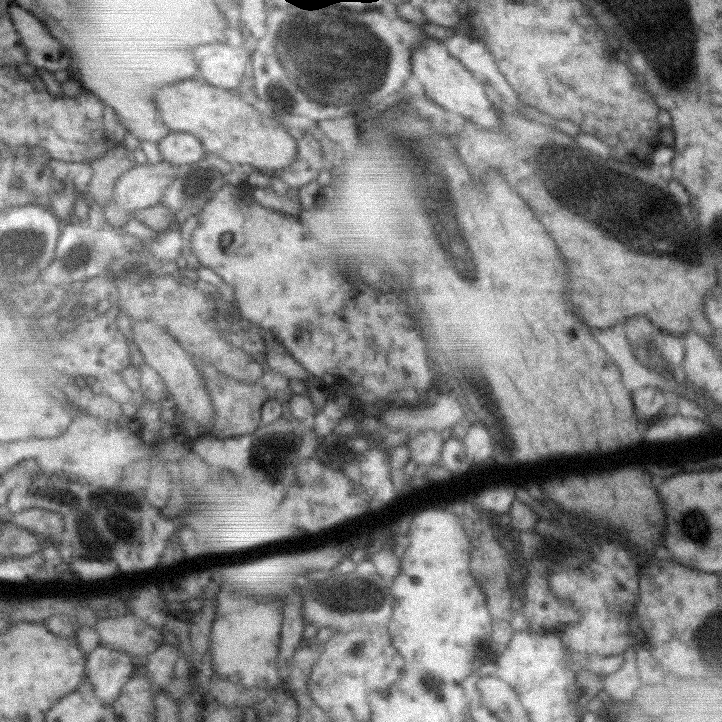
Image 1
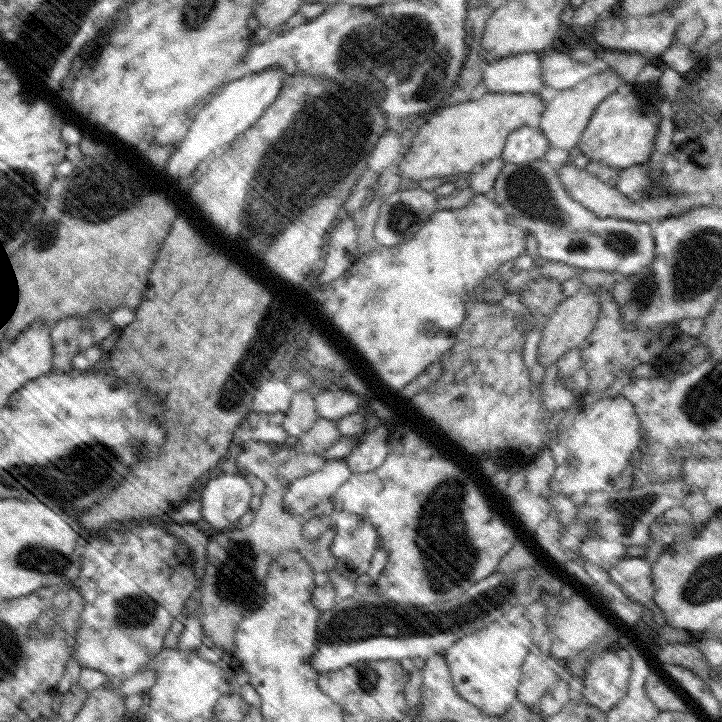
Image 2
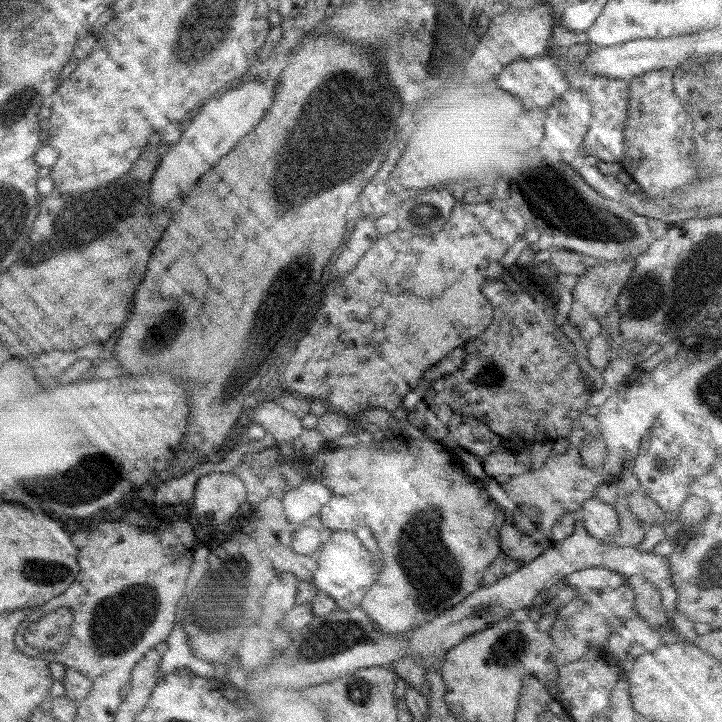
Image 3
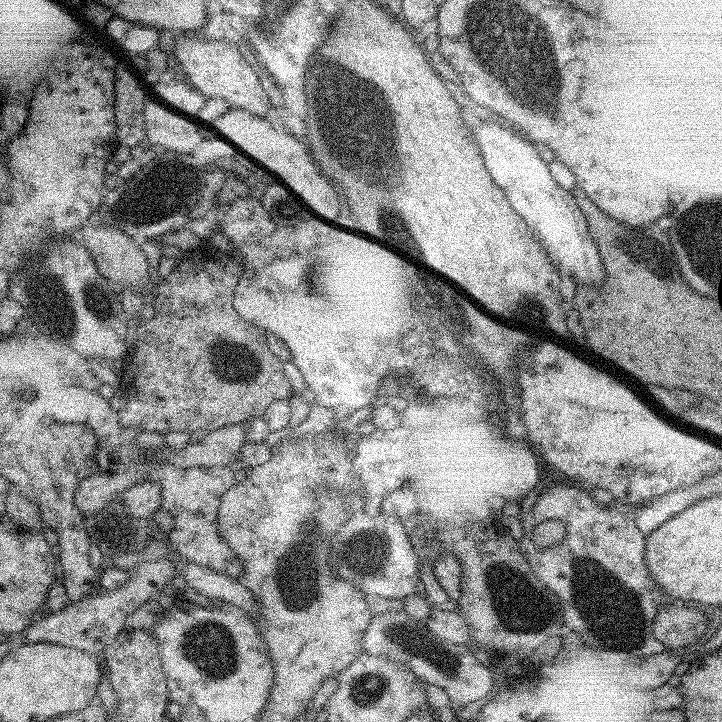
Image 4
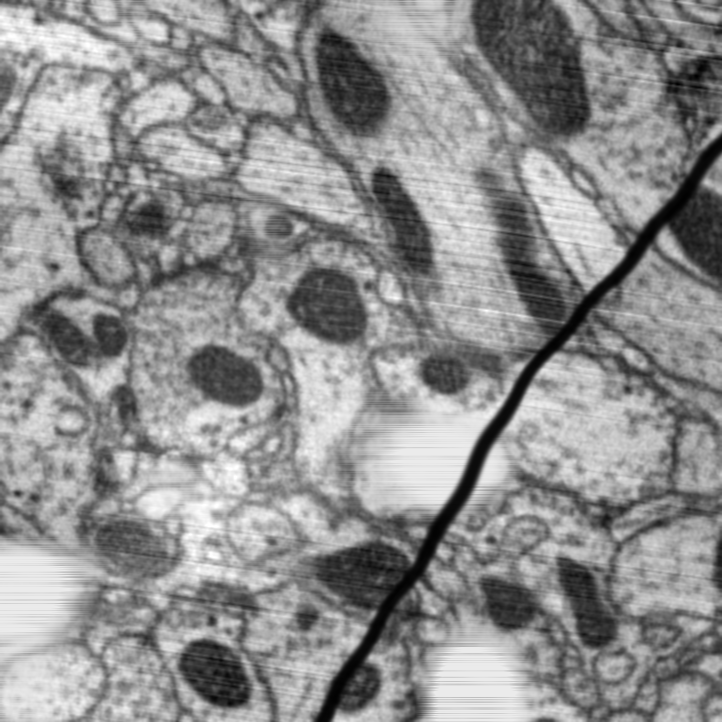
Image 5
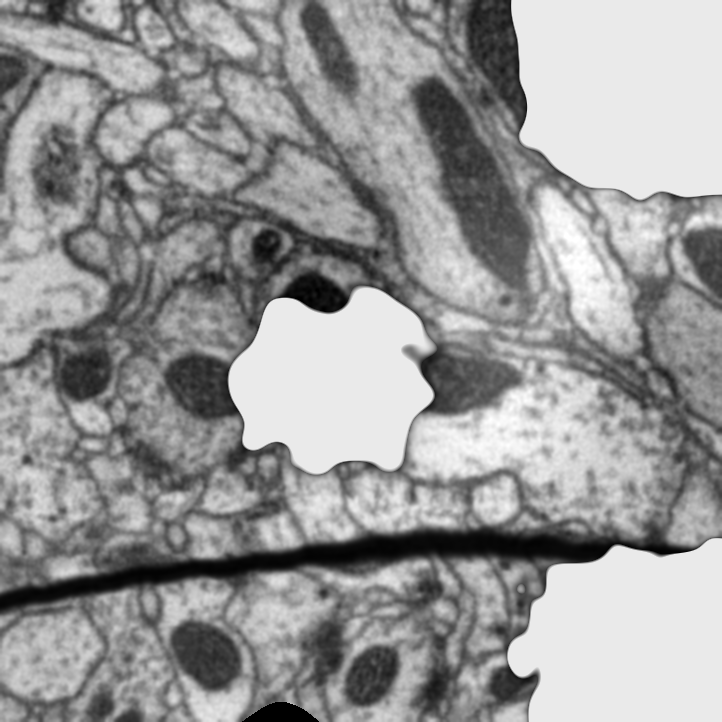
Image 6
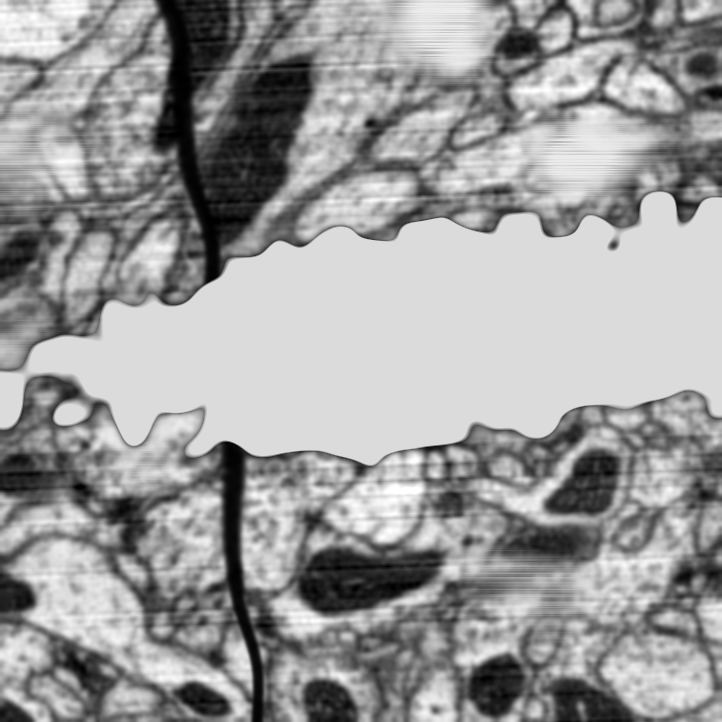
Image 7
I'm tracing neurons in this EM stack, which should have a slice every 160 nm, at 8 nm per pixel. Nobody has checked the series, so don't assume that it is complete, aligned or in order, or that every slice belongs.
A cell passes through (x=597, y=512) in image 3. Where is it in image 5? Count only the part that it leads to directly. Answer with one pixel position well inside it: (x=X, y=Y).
(x=158, y=504)

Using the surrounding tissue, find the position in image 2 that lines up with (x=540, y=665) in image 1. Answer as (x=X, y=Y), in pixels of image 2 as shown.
(x=183, y=679)

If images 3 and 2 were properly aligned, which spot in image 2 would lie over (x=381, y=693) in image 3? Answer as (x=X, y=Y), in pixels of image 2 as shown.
(x=387, y=687)

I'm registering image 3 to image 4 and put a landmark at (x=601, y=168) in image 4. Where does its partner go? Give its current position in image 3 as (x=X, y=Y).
(x=113, y=158)

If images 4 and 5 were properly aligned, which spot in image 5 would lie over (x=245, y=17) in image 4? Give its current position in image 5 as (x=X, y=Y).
(x=254, y=14)

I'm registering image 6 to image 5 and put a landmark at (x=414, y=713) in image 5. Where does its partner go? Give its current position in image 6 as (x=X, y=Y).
(x=424, y=694)

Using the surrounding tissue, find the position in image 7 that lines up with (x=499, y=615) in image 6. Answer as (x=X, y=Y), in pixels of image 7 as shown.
(x=234, y=645)

